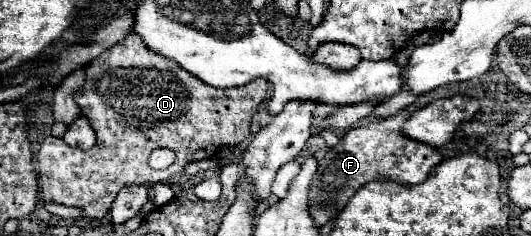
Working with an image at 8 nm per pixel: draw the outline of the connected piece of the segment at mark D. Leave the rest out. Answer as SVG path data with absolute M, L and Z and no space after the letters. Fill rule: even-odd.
M138 34L126 36L120 44L106 50L98 58L94 58L86 66L86 82L74 96L82 114L90 120L98 142L90 150L76 150L68 146L60 136L46 136L40 152L38 152L38 172L42 182L42 200L56 202L62 206L80 206L84 208L84 216L102 218L108 214L116 194L122 184L160 184L172 178L174 174L182 174L182 170L196 160L204 160L214 156L222 146L236 146L250 134L250 120L258 108L258 104L268 94L266 80L254 80L248 86L238 88L214 88L194 78L188 70L182 70L174 60L162 58L162 54L154 54L146 50L146 44ZM154 148L168 148L176 154L176 162L168 166L168 170L152 170L148 164L148 156Z

